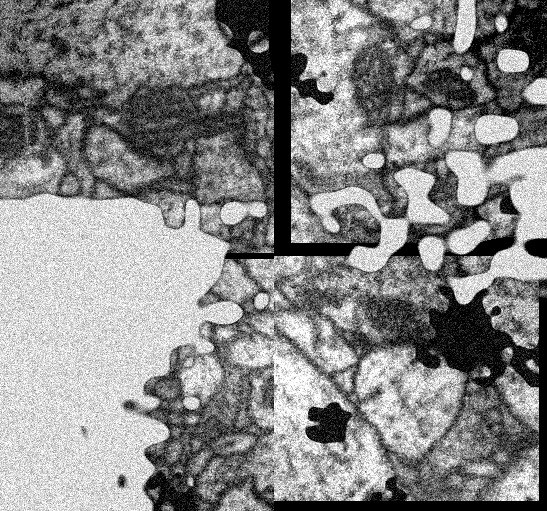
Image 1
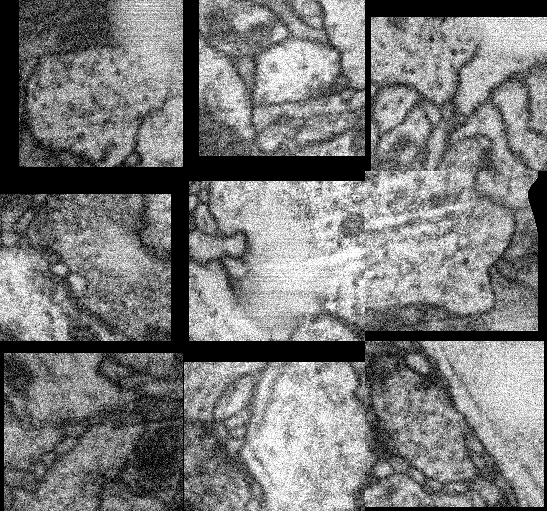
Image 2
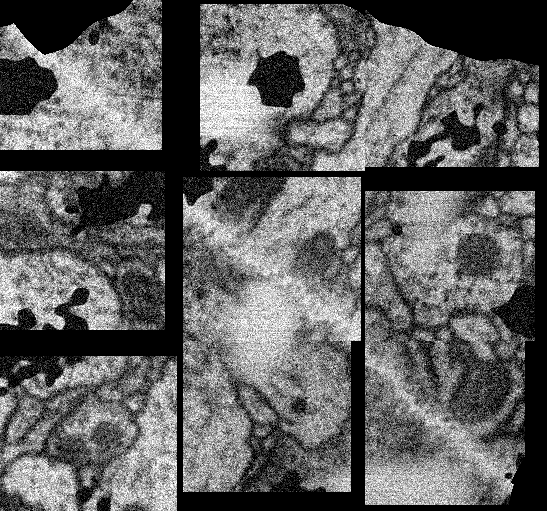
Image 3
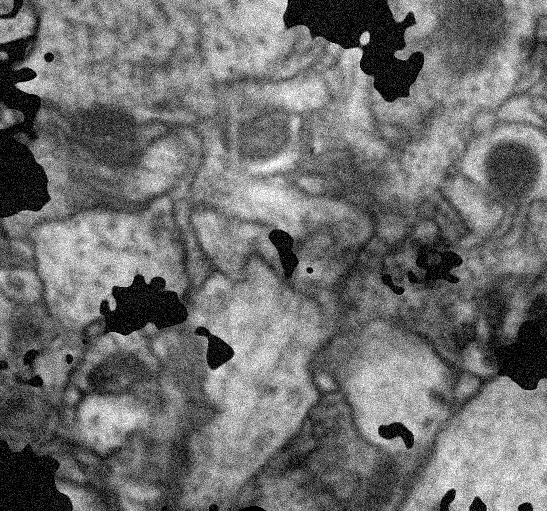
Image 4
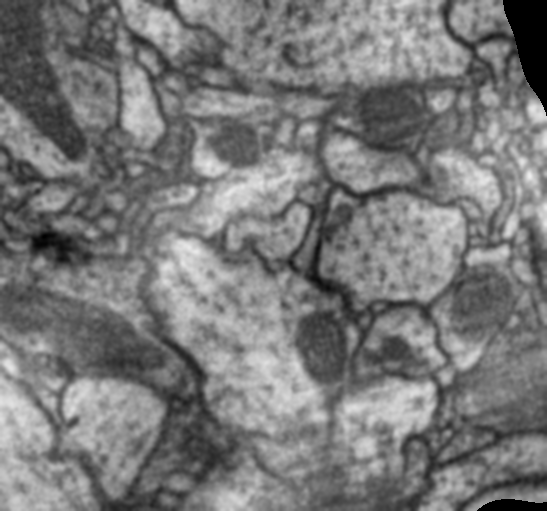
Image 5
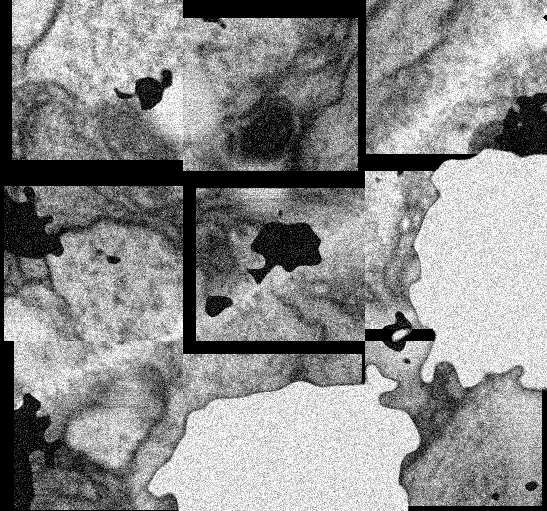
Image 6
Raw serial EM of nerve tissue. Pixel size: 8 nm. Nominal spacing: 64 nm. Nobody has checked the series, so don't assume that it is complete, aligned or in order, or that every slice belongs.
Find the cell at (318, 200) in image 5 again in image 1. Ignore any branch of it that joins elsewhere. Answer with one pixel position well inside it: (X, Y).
(71, 187)

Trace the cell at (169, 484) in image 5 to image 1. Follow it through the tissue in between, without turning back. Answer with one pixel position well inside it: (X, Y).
(478, 468)

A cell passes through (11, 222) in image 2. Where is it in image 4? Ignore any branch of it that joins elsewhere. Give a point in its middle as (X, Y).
(510, 318)

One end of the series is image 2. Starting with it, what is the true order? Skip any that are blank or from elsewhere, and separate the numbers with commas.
2, 3, 6, 4, 1, 5

